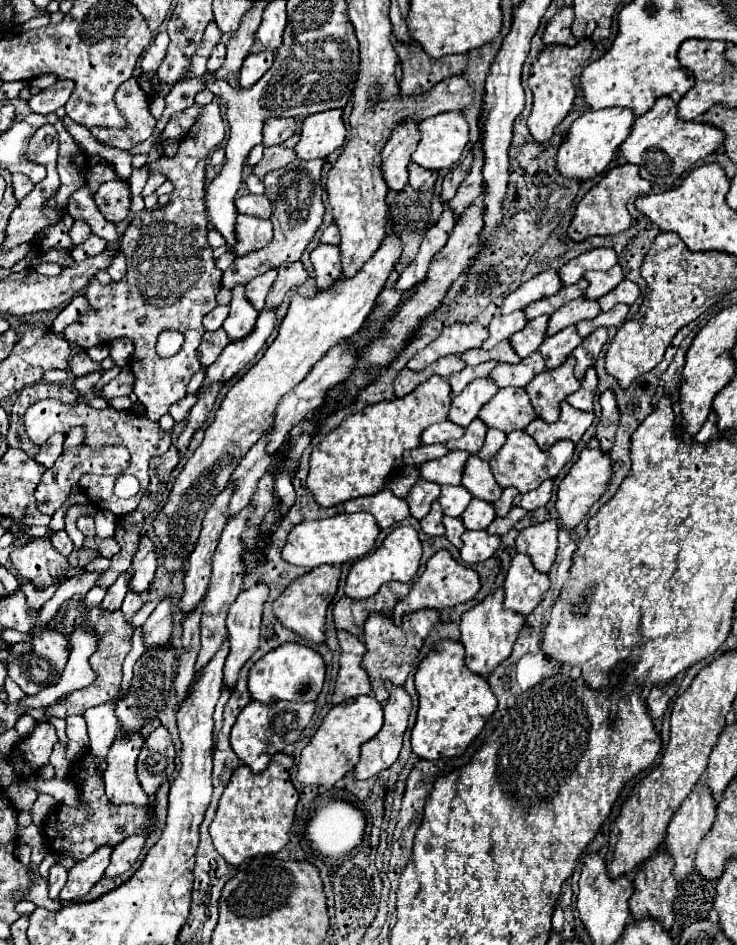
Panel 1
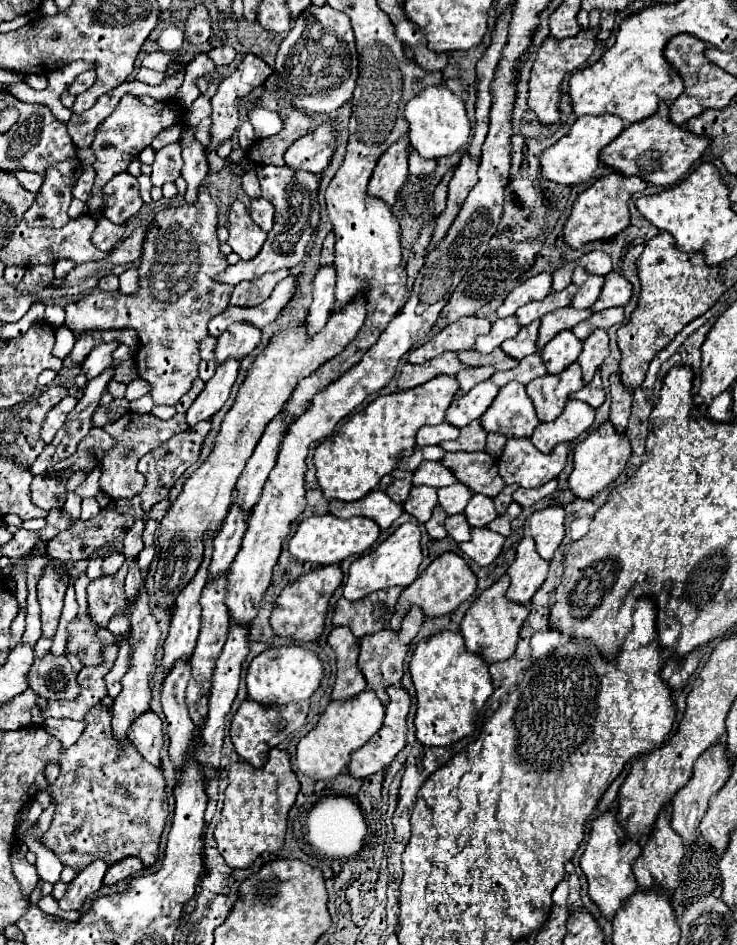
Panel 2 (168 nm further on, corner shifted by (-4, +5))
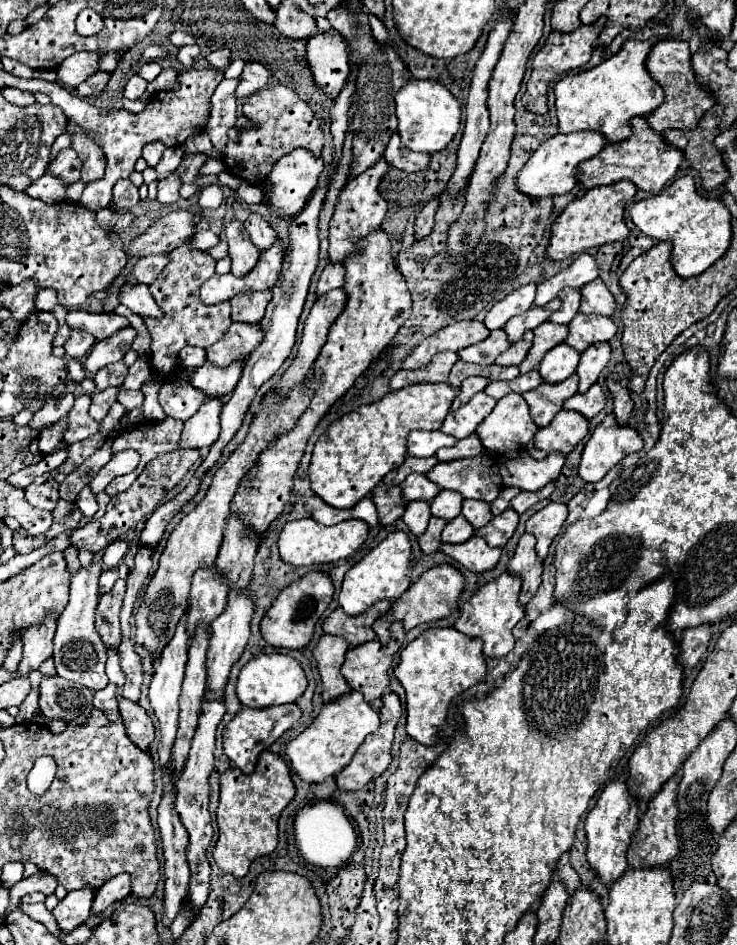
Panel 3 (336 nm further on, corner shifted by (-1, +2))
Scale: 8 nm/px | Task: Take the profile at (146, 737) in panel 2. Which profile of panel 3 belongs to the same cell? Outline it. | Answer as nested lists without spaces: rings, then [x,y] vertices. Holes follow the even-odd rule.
[[[120,691],[116,693],[116,701],[118,701],[118,707],[120,707],[120,715],[122,715],[126,733],[130,735],[130,739],[134,741],[136,747],[140,747],[142,751],[148,751],[148,745],[154,739],[152,719],[146,715],[146,711],[138,703],[124,699],[120,695]]]

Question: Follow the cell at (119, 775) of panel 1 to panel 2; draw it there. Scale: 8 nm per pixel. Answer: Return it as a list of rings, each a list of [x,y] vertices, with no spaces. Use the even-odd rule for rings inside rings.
[[[141,586],[141,592],[139,592],[139,598],[129,606],[129,616],[131,616],[131,644],[135,644],[135,650],[133,650],[133,660],[131,660],[131,668],[129,672],[123,676],[123,690],[121,694],[115,698],[115,704],[111,708],[113,712],[113,738],[125,746],[129,744],[129,736],[127,736],[127,730],[129,726],[145,712],[149,712],[149,704],[151,704],[151,678],[155,676],[155,654],[157,654],[157,648],[159,648],[159,638],[161,638],[161,630],[159,630],[159,624],[149,608],[149,602],[147,602],[147,592],[145,588]]]

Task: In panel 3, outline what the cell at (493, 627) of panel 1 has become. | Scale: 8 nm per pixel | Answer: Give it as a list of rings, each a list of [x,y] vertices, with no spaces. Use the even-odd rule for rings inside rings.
[[[502,573],[494,581],[480,587],[462,607],[462,615],[454,623],[454,627],[470,637],[480,637],[484,641],[484,655],[486,657],[504,657],[514,649],[512,629],[524,617],[524,609],[518,605],[522,579],[512,573]]]

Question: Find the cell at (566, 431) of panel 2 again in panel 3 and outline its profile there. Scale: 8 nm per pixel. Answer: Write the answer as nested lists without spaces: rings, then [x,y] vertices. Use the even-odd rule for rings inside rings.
[[[562,409],[550,425],[538,429],[538,433],[526,445],[526,451],[534,459],[544,459],[554,451],[568,455],[586,437],[586,433],[588,433],[588,419],[582,419],[582,415],[574,411]]]

